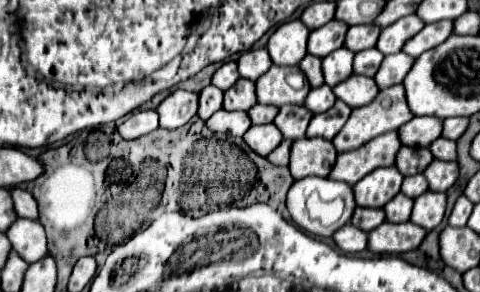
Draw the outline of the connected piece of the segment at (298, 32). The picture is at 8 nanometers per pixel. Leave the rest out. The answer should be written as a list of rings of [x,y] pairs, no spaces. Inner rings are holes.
[[[300,19],[280,25],[268,41],[268,53],[272,57],[272,63],[298,65],[308,53],[306,49],[308,35],[310,35],[310,29]]]

